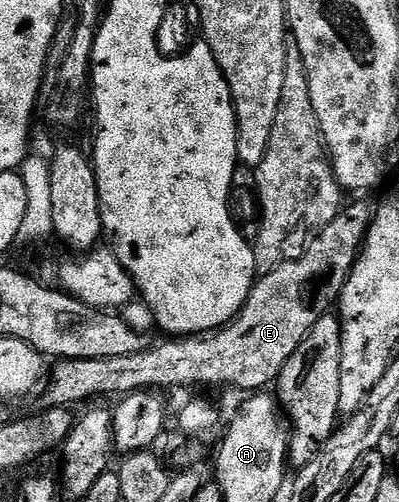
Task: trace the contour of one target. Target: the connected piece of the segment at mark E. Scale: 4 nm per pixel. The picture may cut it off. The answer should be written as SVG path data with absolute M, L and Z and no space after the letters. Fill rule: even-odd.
M365 202L346 205L294 262L280 262L271 273L260 275L254 281L243 308L219 330L210 330L207 334L169 336L164 339L166 342L158 346L157 343L150 344L146 350L135 352L132 356L54 361L44 387L44 405L73 408L76 402L100 399L97 398L100 394L124 396L137 390L161 388L157 386L234 386L244 392L261 392L272 387L283 372L283 364L291 360L291 352L303 344L307 332L315 328L328 307L325 305L329 302L329 294L333 300L340 299L341 290L357 263L374 217L374 207Z

